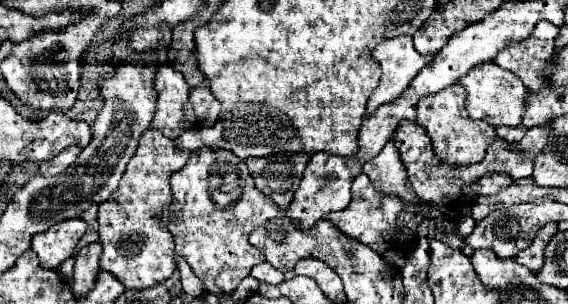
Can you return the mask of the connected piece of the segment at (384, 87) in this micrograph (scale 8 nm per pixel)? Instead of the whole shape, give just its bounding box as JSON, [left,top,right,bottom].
[367,34,435,116]

